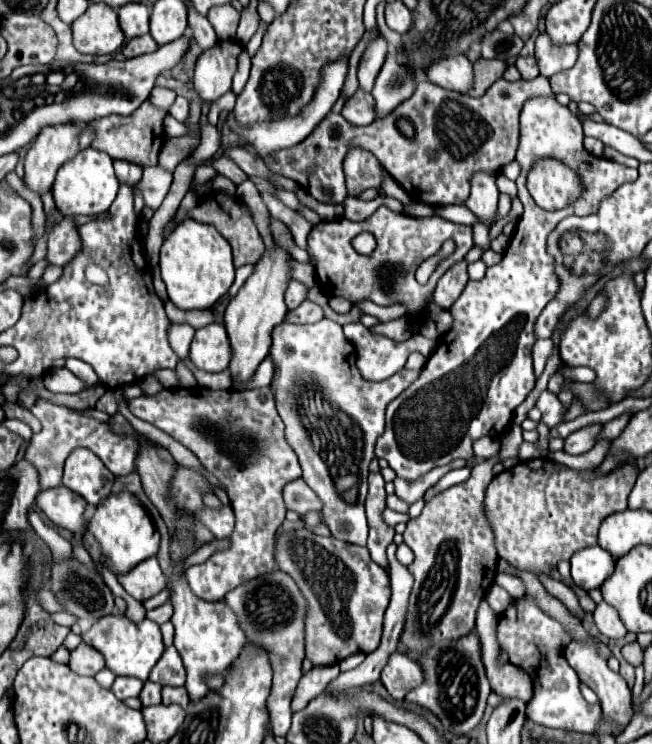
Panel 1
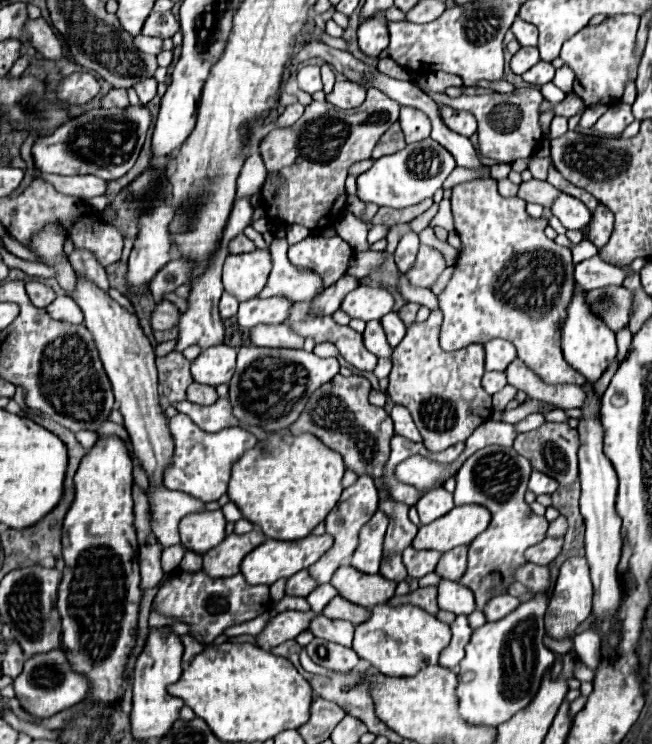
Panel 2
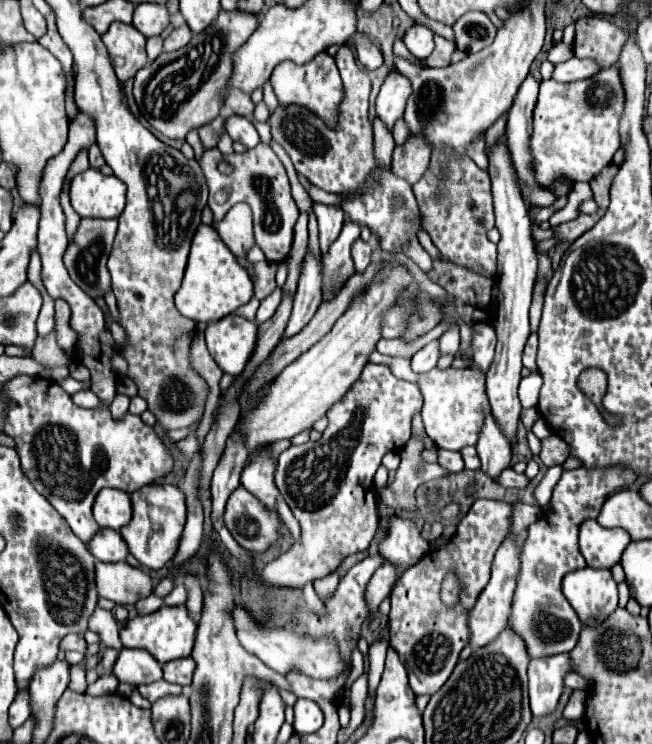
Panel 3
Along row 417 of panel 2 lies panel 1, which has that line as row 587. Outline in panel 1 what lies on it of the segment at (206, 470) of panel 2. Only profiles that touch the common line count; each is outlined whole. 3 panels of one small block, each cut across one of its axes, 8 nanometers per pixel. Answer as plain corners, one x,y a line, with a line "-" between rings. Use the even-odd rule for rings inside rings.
182,576
174,582
172,606
174,606
172,624
176,628
174,646
180,652
186,668
186,676
188,676
186,690
190,700
200,700
204,698
204,694
210,692
206,678
214,674
222,674
228,668
228,664
232,664
232,660
240,654
242,646
246,644
246,638
238,626
236,614
232,614
232,610
226,606
224,600
206,602
194,596

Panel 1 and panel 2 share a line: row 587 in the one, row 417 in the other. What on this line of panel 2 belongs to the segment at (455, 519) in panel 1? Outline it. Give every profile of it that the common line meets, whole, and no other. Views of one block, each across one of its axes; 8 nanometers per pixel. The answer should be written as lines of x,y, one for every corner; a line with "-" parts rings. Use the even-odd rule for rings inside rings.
432,310
426,322
406,328
404,340
394,348
392,372
386,394
394,404
406,406
424,438
424,446
442,452
456,442
464,442
480,424
492,416
492,396
480,388
484,374
484,344
471,344
460,352
444,352
438,346
443,315

